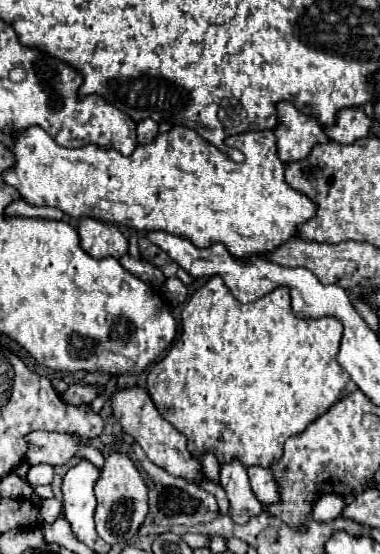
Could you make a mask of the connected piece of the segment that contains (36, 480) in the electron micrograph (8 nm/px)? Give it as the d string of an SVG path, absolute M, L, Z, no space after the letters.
M49 464L31 466L29 472L27 472L27 480L31 484L51 484L51 480L53 480L53 466L49 466Z

